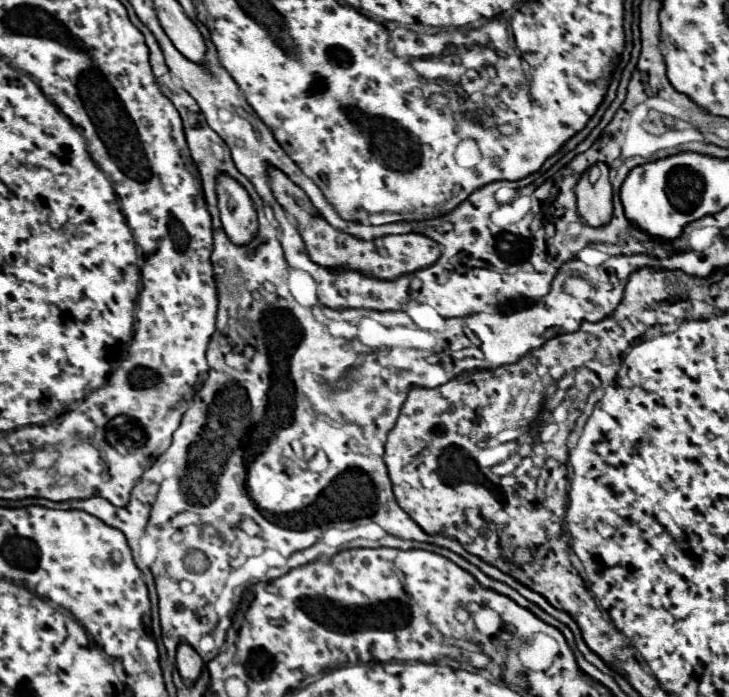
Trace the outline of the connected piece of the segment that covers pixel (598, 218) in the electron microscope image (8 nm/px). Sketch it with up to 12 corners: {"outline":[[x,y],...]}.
{"outline":[[610,167],[594,185],[588,171],[576,185],[578,213],[588,225],[612,217]]}

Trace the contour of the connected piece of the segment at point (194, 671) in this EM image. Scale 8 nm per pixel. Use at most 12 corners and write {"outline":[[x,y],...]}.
{"outline":[[186,643],[176,649],[176,667],[196,681],[204,661]]}

